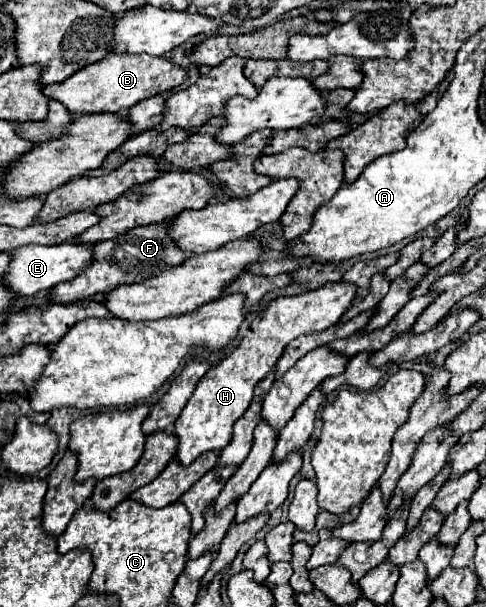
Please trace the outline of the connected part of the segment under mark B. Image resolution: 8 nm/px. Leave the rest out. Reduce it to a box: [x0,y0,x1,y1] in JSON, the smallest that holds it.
[46,51,186,113]

